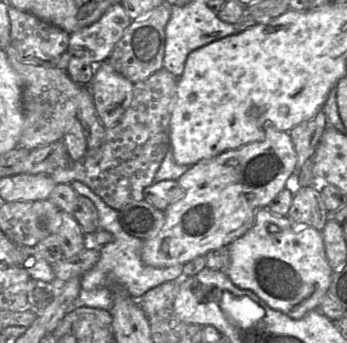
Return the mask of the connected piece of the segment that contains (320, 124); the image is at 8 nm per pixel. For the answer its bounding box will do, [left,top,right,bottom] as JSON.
[289,110,327,170]

